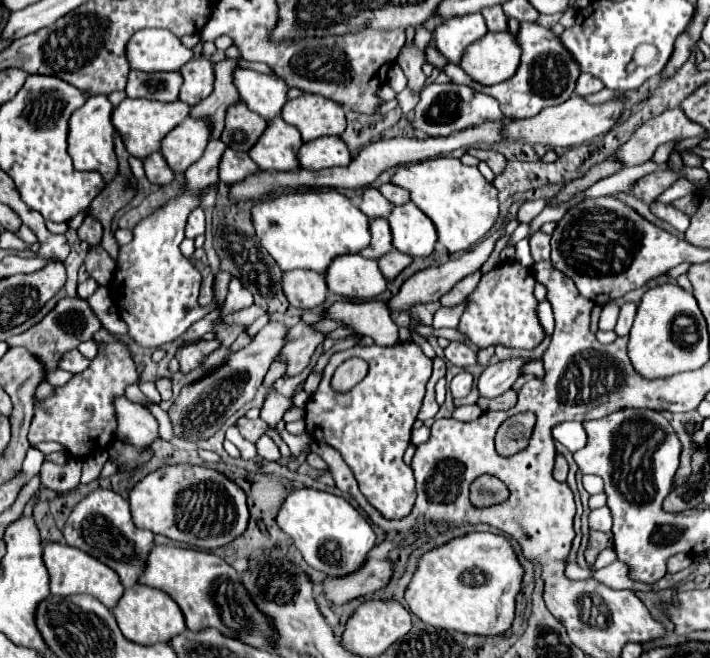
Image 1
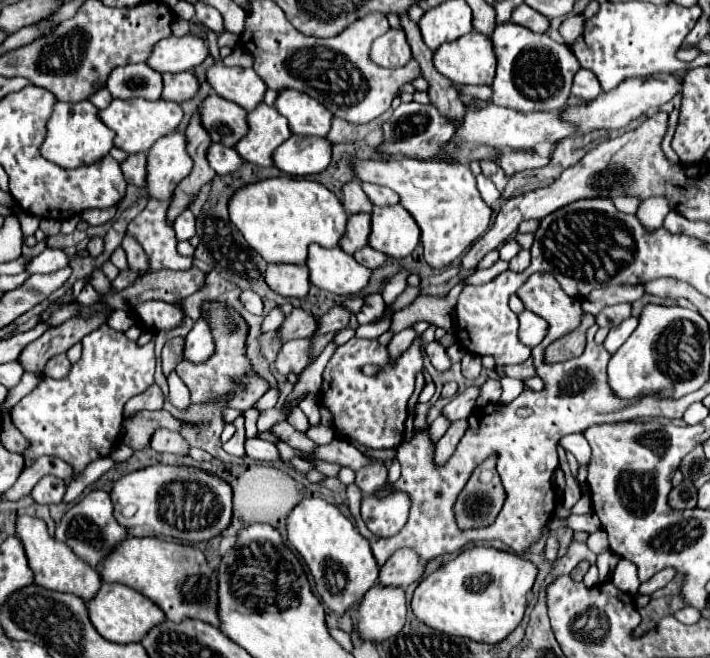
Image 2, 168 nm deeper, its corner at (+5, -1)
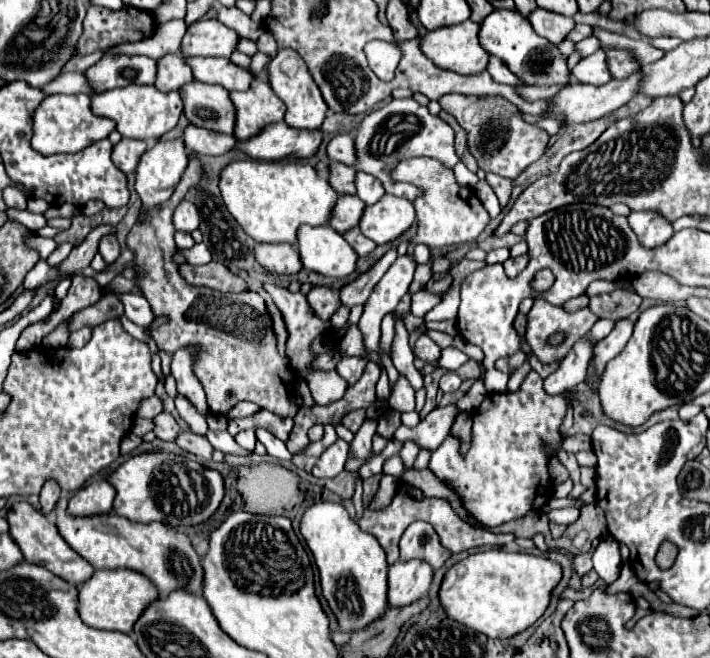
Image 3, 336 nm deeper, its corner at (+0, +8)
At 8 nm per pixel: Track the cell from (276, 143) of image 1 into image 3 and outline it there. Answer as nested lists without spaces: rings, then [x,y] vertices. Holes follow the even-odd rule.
[[[258,74],[252,80],[250,90],[230,92],[230,100],[236,108],[234,136],[238,140],[246,140],[258,134],[264,126],[284,120],[284,104],[272,92],[264,74]]]

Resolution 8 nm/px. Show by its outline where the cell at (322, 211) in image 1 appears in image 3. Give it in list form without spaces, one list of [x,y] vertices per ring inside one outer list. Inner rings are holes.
[[[232,162],[222,170],[218,186],[228,212],[256,242],[296,244],[298,226],[326,224],[338,198],[334,188],[326,180],[318,178],[310,164],[300,162]]]

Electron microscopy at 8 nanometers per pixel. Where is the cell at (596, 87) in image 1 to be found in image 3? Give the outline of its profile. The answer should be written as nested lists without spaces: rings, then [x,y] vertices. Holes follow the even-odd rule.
[[[598,50],[588,58],[582,58],[576,68],[572,70],[574,78],[582,84],[592,84],[592,86],[600,86],[612,80],[608,64],[606,64],[606,52]]]

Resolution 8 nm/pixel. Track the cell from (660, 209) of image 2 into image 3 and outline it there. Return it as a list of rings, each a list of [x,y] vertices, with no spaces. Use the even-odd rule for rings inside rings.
[[[630,212],[628,224],[644,248],[658,248],[674,234],[670,222],[656,216],[654,212]]]

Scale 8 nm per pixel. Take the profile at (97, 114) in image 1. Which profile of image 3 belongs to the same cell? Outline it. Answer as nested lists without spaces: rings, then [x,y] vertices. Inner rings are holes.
[[[54,94],[46,96],[32,116],[32,148],[40,154],[60,154],[60,152],[80,152],[86,146],[108,138],[108,134],[116,128],[114,120],[100,118],[90,112],[90,96],[88,94]]]

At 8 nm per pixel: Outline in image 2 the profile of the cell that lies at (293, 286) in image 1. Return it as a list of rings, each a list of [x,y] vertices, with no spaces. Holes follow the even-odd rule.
[[[269,265],[265,273],[267,285],[283,297],[307,297],[311,289],[309,269],[305,265]]]

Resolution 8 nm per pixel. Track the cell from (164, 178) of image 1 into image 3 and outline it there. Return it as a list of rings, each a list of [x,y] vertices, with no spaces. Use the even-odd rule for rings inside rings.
[[[122,138],[116,146],[114,146],[114,154],[112,160],[116,164],[118,170],[122,170],[124,174],[130,174],[136,170],[136,164],[140,160],[140,156],[146,152],[146,142],[142,140],[130,140],[130,138]]]

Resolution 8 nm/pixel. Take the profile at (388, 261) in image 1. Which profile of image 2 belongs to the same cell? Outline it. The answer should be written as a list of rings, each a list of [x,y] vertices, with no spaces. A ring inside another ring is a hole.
[[[363,247],[363,249],[357,251],[353,257],[355,257],[361,265],[365,265],[365,267],[369,267],[369,269],[377,269],[377,267],[385,265],[385,261],[387,261],[387,257],[385,257],[383,253],[377,253],[377,249],[373,249],[373,247]]]

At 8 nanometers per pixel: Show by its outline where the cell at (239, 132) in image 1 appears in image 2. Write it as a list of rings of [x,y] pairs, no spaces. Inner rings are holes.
[[[211,93],[201,105],[201,121],[215,143],[235,147],[247,133],[247,111]]]

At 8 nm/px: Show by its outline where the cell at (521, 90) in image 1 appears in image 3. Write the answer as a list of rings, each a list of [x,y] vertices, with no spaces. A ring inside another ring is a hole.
[[[492,10],[486,20],[480,22],[478,40],[488,54],[498,56],[508,64],[508,68],[522,78],[526,84],[534,86],[550,86],[550,84],[564,84],[570,80],[570,70],[566,68],[566,58],[558,52],[556,46],[548,44],[542,36],[538,36],[532,24],[516,10]]]

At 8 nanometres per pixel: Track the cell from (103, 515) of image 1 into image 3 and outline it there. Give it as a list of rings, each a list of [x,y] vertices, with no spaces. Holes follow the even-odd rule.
[[[106,480],[90,482],[70,498],[68,512],[76,516],[108,514],[112,510],[114,496],[116,496],[116,490]]]

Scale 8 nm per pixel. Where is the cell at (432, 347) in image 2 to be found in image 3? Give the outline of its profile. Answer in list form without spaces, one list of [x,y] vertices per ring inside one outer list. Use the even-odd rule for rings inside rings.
[[[422,334],[422,336],[414,342],[412,352],[414,352],[416,358],[420,358],[420,360],[424,360],[424,362],[436,362],[436,360],[440,358],[440,352],[442,352],[442,350],[440,350],[428,336]]]

